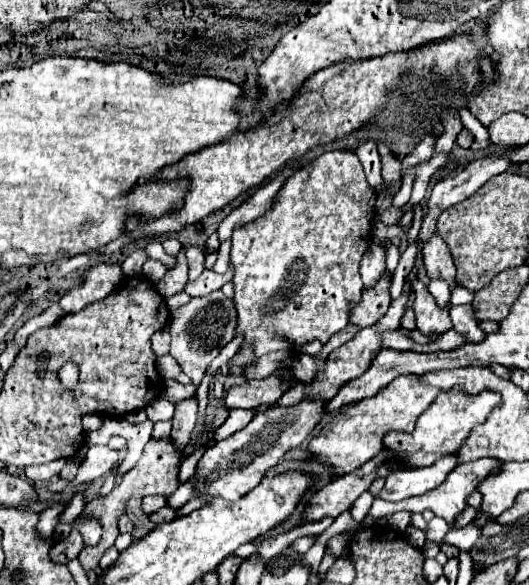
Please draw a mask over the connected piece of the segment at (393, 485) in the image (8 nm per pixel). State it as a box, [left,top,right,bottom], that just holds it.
[378,455,456,501]

